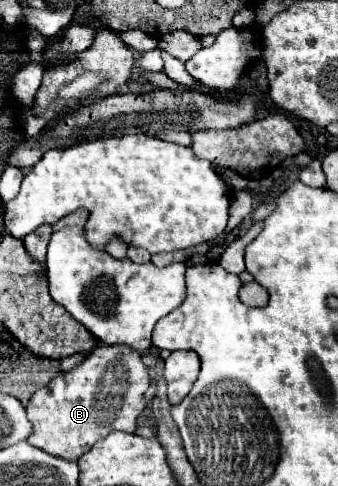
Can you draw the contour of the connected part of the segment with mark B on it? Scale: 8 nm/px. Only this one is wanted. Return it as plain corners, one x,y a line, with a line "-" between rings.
102,345
102,347
94,347
88,357
74,367
68,373
60,373
58,377
54,377
48,385
40,387
28,407
28,419
34,427
32,435
28,437
28,443
34,447
40,447
52,455
58,457
66,457
70,461
76,461
80,455
84,455
86,451
90,451
90,447
106,437
106,433
110,431
126,431
126,433
134,433
136,431
136,421
138,415
142,413
142,409
146,407
144,403
144,391
150,387
150,377
148,377
148,367
142,363
142,355
134,349
130,349
128,345

